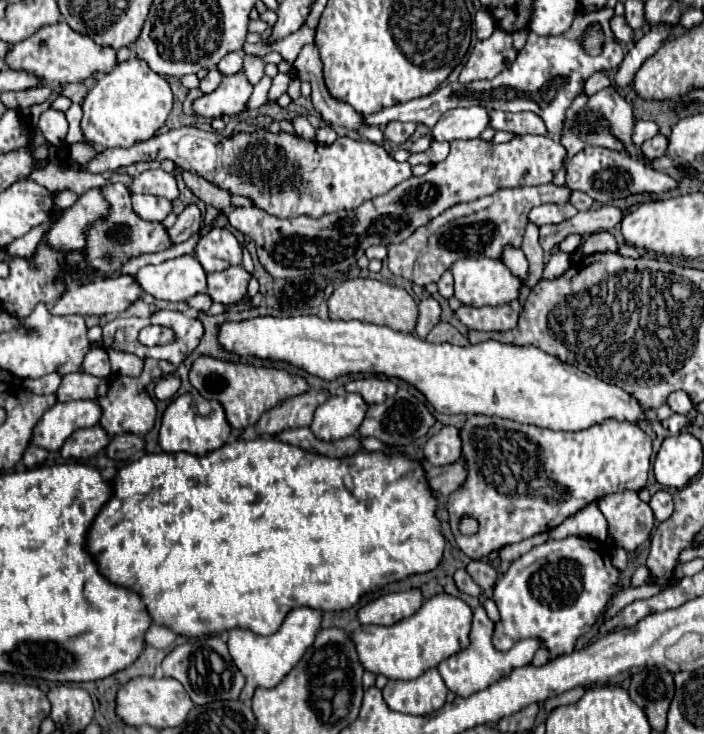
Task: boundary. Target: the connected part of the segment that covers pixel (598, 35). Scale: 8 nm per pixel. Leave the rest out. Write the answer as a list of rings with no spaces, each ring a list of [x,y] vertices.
[[[594,26],[594,28],[590,28],[586,32],[586,36],[584,36],[584,48],[586,48],[586,52],[590,56],[596,56],[600,52],[600,48],[602,48],[602,30],[598,26]]]

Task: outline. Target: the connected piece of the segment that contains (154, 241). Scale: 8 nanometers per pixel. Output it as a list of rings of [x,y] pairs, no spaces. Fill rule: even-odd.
[[[122,182],[104,186],[102,192],[104,192],[104,198],[110,202],[112,208],[110,208],[110,214],[104,222],[98,222],[96,226],[92,226],[88,230],[86,258],[88,258],[90,266],[94,268],[94,272],[114,270],[122,262],[126,262],[130,256],[138,256],[144,252],[160,252],[160,250],[166,250],[168,246],[172,246],[172,242],[170,242],[170,238],[168,238],[168,234],[160,222],[146,222],[132,212],[130,192]],[[110,254],[114,254],[114,258],[106,260],[106,256],[110,256]]]

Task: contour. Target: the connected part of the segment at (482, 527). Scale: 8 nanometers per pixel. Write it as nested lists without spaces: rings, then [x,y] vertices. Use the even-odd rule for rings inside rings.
[[[468,416],[462,428],[462,458],[468,466],[466,482],[450,494],[448,512],[450,526],[458,548],[472,560],[488,558],[490,552],[504,548],[506,544],[522,542],[534,534],[546,532],[562,524],[568,516],[576,514],[584,506],[600,500],[602,496],[642,490],[648,480],[652,456],[652,440],[636,424],[606,420],[582,432],[554,432],[530,424],[518,424],[494,416]],[[470,516],[478,522],[478,532],[466,536],[460,532],[460,520]]]

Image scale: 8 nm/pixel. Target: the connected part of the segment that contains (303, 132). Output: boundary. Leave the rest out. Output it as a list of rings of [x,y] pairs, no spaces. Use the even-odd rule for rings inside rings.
[[[300,116],[300,118],[294,118],[292,120],[292,124],[294,124],[294,128],[296,128],[296,134],[298,136],[302,136],[302,138],[310,138],[310,140],[316,140],[316,134],[312,134],[312,132],[316,132],[314,128],[312,128],[312,124],[308,122],[308,118],[304,118],[304,116]]]

